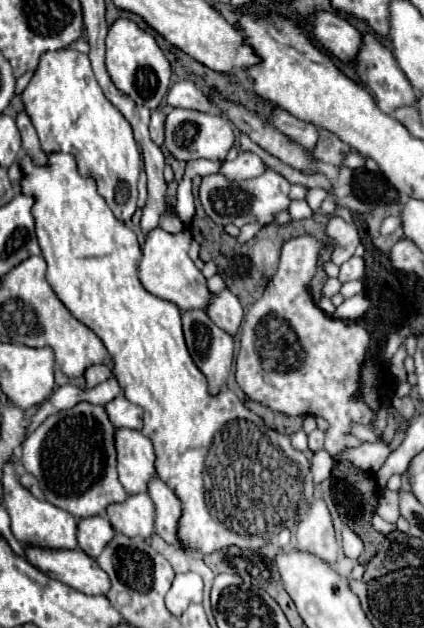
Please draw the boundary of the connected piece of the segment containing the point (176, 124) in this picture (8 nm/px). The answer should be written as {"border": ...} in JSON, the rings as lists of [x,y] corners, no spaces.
{"border":[[[171,109],[165,119],[165,149],[179,161],[191,161],[191,159],[225,161],[227,151],[233,147],[233,141],[235,135],[229,121],[219,115],[189,109]]]}

